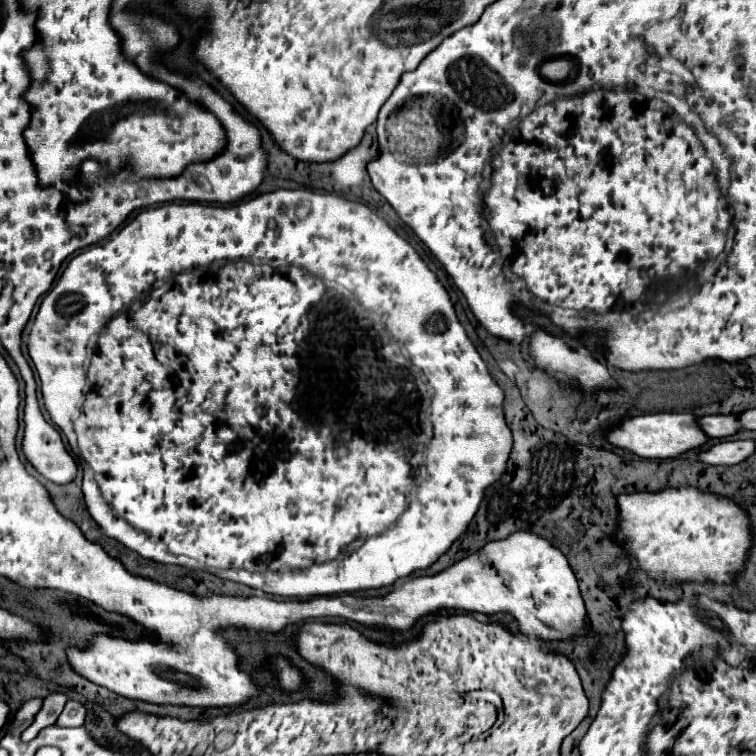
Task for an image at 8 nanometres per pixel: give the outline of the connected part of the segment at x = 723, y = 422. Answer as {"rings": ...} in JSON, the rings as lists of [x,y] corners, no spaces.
{"rings":[[[704,415],[704,417],[698,417],[696,423],[704,431],[704,435],[712,439],[730,437],[740,429],[736,423],[736,415]]]}

